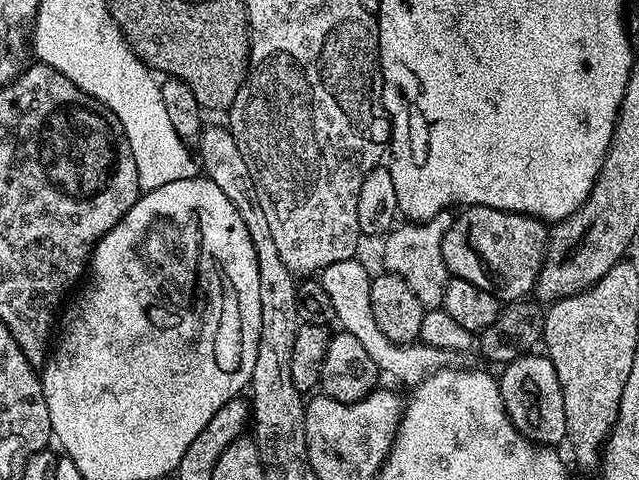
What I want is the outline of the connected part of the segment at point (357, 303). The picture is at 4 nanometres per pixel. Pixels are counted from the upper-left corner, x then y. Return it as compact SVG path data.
M350 258L341 260L337 264L329 264L321 271L321 281L325 292L329 292L329 300L333 300L333 312L335 322L338 323L346 333L357 336L357 341L369 352L373 364L377 364L384 375L392 374L399 382L414 384L428 378L434 370L445 370L454 367L457 355L453 352L445 352L437 348L429 348L422 344L409 346L398 346L381 328L377 328L377 320L373 316L373 308L369 300L371 291L372 275L367 274L365 267L359 260Z

